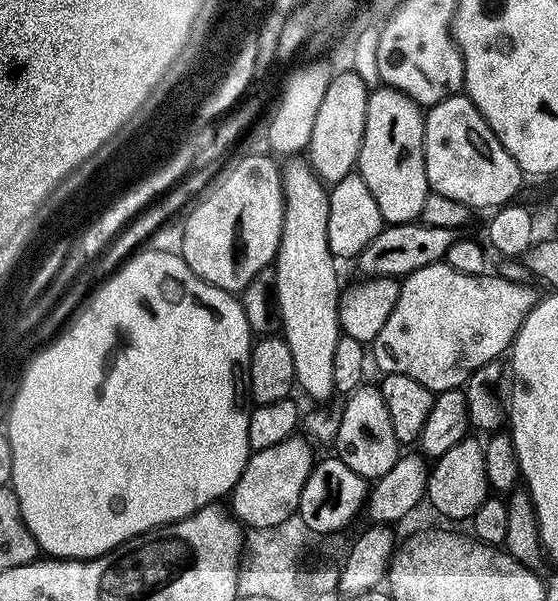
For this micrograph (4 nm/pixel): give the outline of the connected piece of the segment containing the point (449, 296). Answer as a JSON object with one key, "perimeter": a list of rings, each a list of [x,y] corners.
{"perimeter":[[[448,263],[407,274],[399,286],[393,315],[375,336],[374,368],[376,365],[383,375],[409,375],[434,394],[466,386],[477,367],[500,360],[510,350],[523,320],[537,304],[530,287],[496,275],[465,274]]]}

